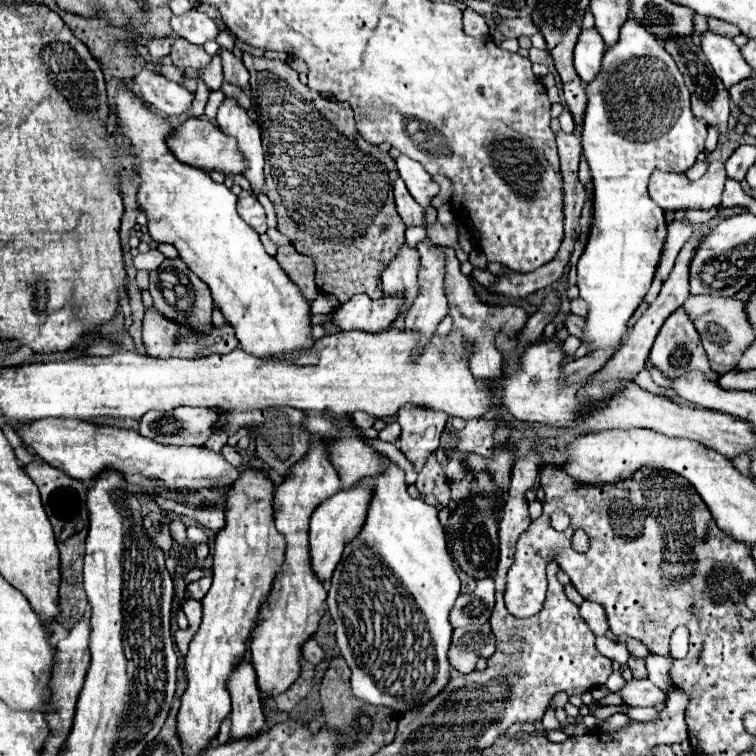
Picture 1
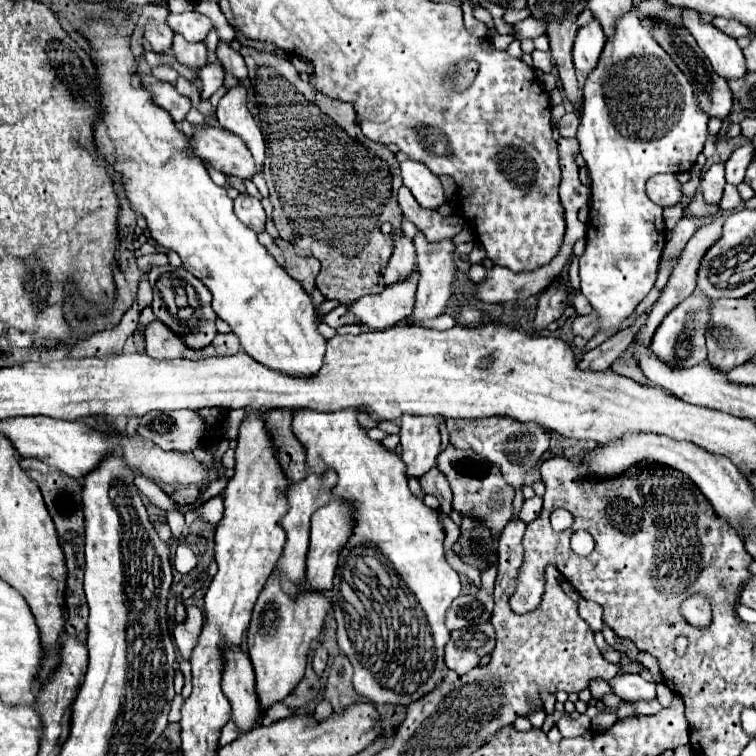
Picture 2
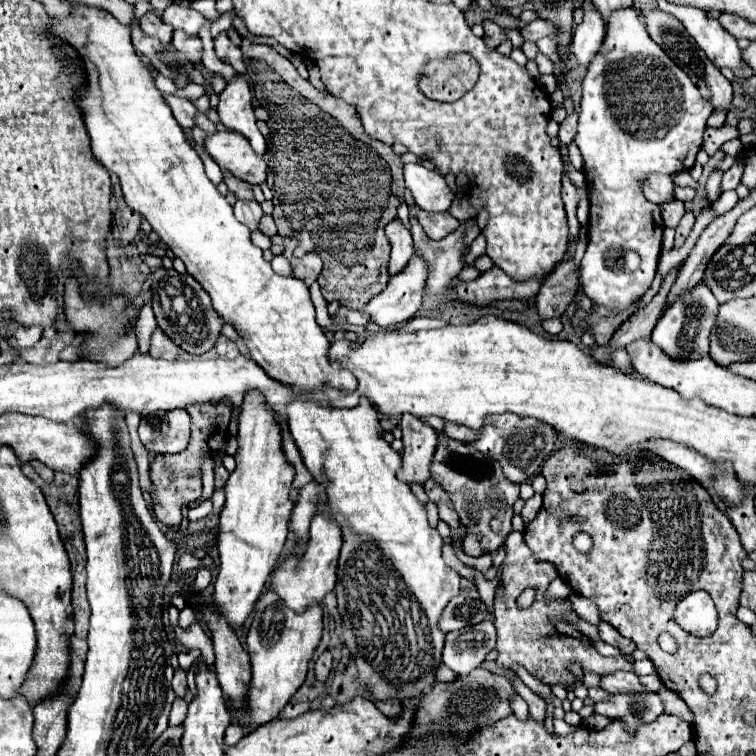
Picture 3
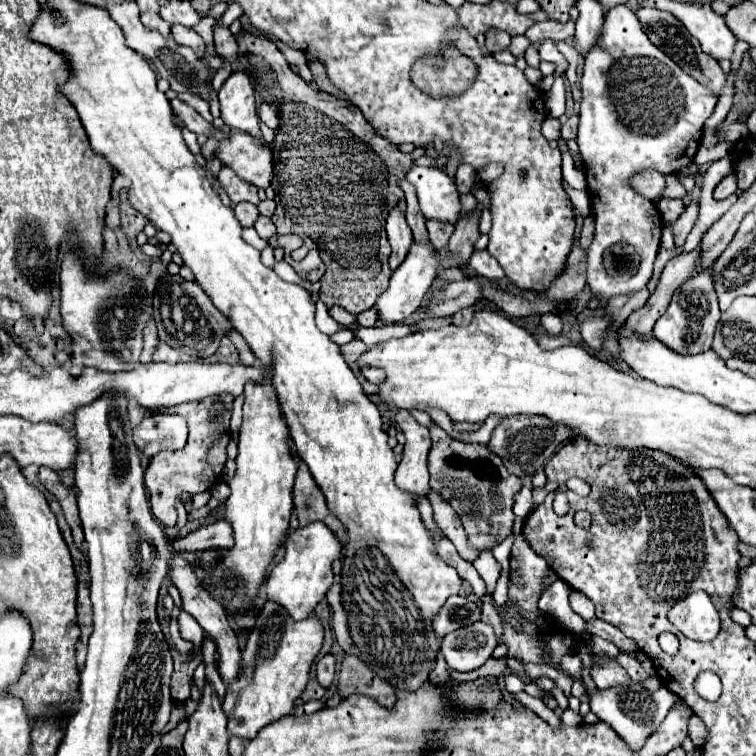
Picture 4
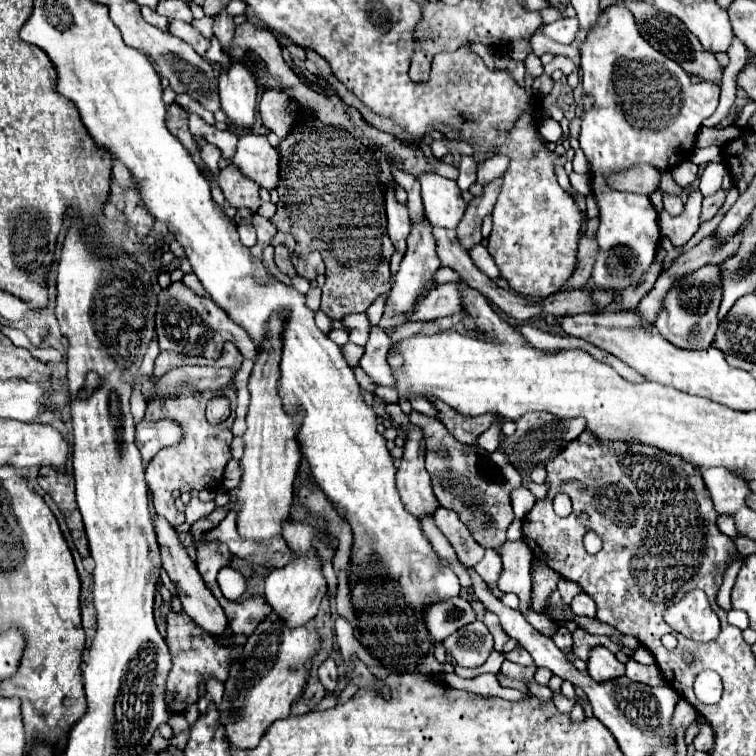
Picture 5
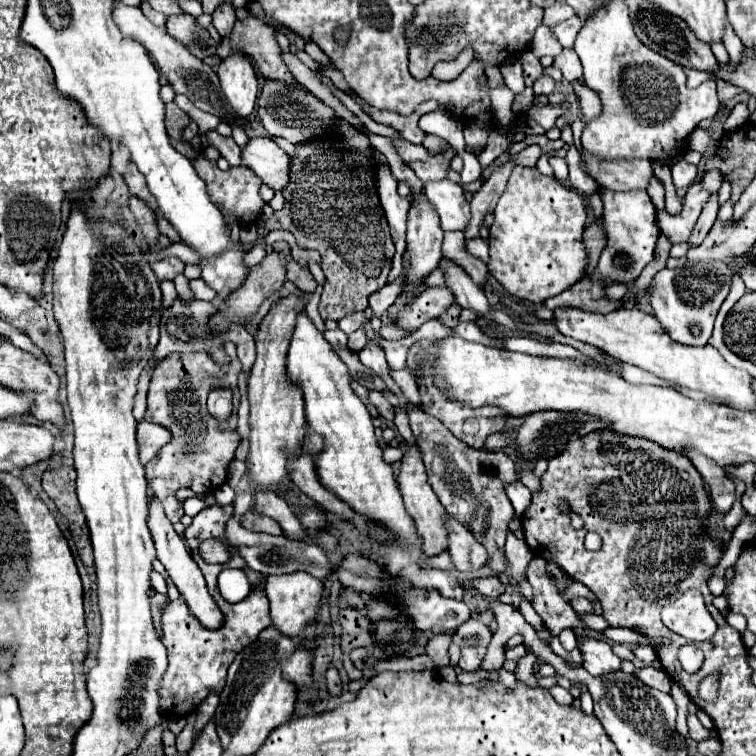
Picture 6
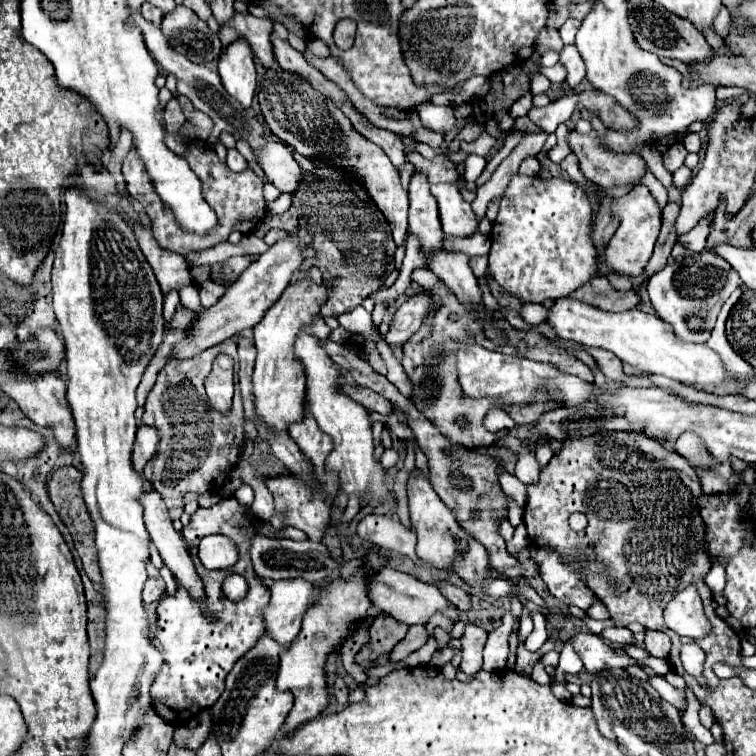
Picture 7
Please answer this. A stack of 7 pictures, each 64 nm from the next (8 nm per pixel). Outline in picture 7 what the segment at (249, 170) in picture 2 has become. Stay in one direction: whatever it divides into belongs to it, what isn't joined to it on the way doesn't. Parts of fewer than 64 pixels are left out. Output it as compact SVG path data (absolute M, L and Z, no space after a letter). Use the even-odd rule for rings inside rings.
M266 142L254 152L256 162L264 170L264 178L280 192L294 192L300 182L300 166L292 158L292 152L282 142Z

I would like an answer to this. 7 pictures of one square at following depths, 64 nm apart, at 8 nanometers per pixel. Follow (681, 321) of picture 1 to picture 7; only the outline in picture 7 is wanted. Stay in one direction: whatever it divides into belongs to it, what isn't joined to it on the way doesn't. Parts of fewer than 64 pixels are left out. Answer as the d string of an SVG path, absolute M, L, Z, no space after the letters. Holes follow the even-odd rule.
M704 252L696 256L684 256L674 264L668 264L664 270L656 272L648 280L648 294L656 314L674 328L674 334L680 340L706 342L722 304L740 284L740 276L724 258Z

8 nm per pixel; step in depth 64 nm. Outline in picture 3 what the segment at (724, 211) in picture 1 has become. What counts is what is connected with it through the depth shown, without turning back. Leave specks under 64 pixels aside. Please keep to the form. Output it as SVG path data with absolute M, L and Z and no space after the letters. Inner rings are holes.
M712 170L708 176L708 202L716 202L720 198L720 182L722 182L722 170ZM652 174L644 180L644 196L654 204L666 204L674 200L674 182L668 174Z

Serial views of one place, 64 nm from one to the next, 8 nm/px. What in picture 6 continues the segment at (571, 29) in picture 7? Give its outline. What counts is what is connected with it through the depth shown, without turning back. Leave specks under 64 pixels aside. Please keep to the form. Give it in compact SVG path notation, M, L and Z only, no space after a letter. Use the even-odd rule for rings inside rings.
M572 16L556 26L552 26L552 34L558 38L558 42L564 46L564 48L572 48L574 46L574 40L576 40L576 34L580 32L582 28L582 20L578 16Z

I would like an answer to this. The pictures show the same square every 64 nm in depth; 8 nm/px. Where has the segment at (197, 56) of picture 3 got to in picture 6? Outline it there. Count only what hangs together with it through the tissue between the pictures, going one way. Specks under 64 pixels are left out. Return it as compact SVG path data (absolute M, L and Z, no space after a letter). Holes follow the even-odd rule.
M190 14L168 18L166 30L170 36L180 40L188 50L192 50L192 54L200 56L202 60L216 52L216 44L210 38L210 34L204 28L200 28Z

